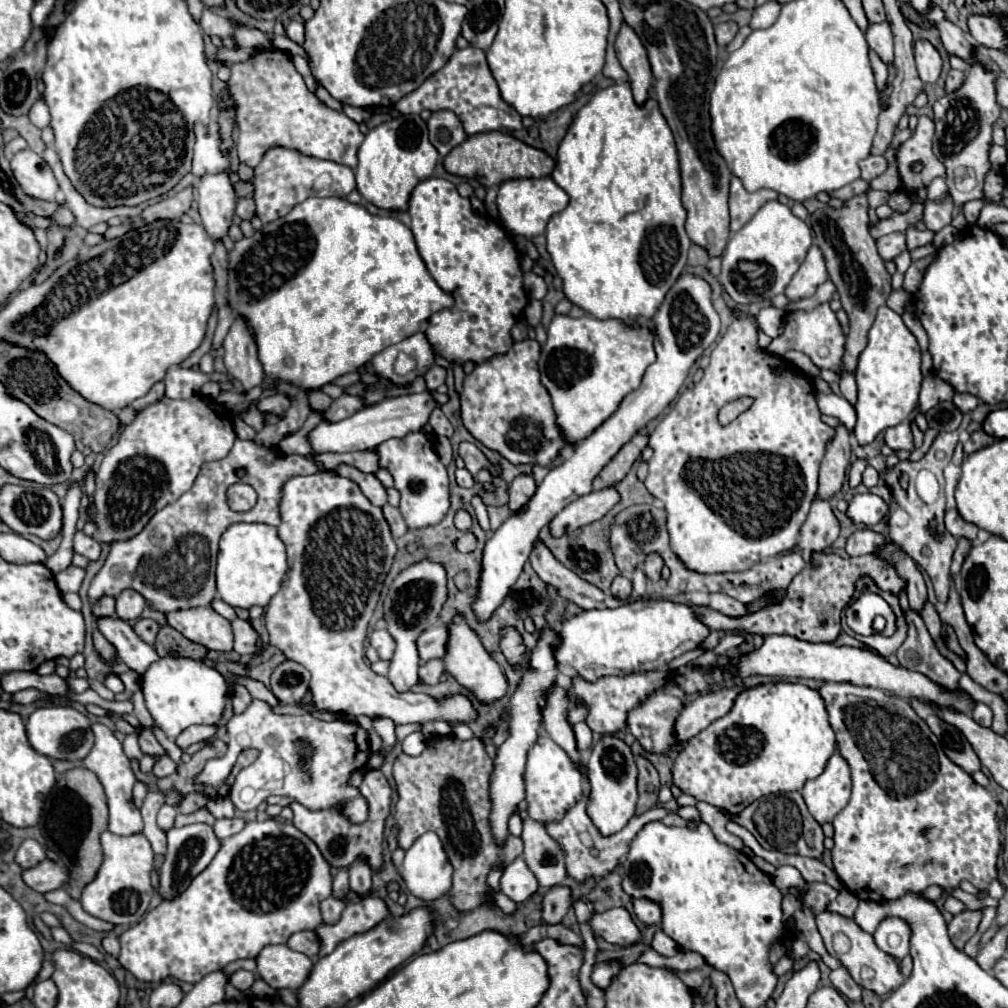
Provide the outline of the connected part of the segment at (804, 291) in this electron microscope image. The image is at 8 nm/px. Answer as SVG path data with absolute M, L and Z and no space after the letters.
M813 244L807 252L807 258L803 260L801 268L795 272L793 280L789 282L785 294L789 300L799 300L813 296L817 286L823 284L829 278L827 266L825 266L825 256L821 254L821 248Z

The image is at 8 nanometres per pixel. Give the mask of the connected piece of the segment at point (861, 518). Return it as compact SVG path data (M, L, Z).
M871 492L855 494L847 508L847 516L861 526L875 526L885 516L885 512L887 512L887 504Z

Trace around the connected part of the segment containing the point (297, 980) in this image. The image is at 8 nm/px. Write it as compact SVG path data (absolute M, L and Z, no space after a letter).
M285 944L265 946L257 960L257 974L275 990L297 990L309 976L313 962Z

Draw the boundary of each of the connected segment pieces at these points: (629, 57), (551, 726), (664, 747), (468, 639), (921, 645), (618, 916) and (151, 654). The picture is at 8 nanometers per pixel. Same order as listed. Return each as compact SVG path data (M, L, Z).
M623 24L619 30L619 36L615 40L615 52L623 70L627 72L635 102L643 106L651 98L653 74L639 36L627 24Z
M553 686L547 694L547 704L543 710L543 724L547 728L547 732L551 734L551 738L573 758L573 760L581 760L579 752L575 750L575 736L571 730L571 724L567 722L567 708L569 708L569 700L563 688Z
M665 690L655 692L647 702L629 712L629 730L649 754L667 754L675 758L687 742L677 742L673 722L685 708L685 702Z
M459 616L449 626L449 644L447 644L447 654L443 658L443 664L445 664L447 674L451 674L461 686L473 690L475 696L481 698L483 702L493 702L495 698L501 698L507 690L507 680L503 676L503 670L485 652L485 648L481 646L477 634Z
M911 610L905 614L905 620L909 626L909 636L897 650L897 658L901 666L925 674L927 678L933 678L933 682L941 682L941 686L949 686L949 690L957 690L961 674L947 658L939 654L933 638L925 628L925 622Z
M611 908L601 914L595 912L589 920L589 926L593 928L595 936L601 936L603 940L619 946L635 944L641 938L639 928L625 908Z
M111 616L111 618L99 618L97 624L99 632L115 646L117 656L137 674L143 674L149 668L149 664L159 660L155 648L143 642L127 622Z

